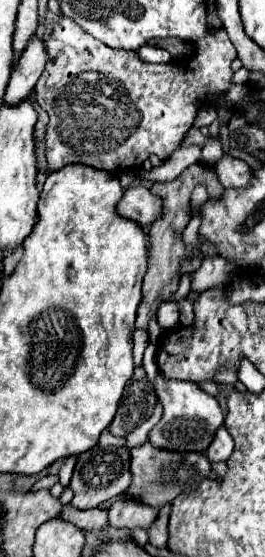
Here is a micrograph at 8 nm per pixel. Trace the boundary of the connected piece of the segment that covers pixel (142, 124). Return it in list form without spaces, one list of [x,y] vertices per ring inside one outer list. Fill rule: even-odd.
[[[57,16],[53,30],[45,40],[47,64],[45,72],[35,86],[37,102],[49,114],[47,126],[47,162],[49,170],[61,170],[67,164],[85,164],[97,170],[119,172],[141,166],[151,154],[167,160],[171,152],[183,142],[187,130],[193,126],[197,110],[205,104],[217,104],[219,94],[227,94],[227,102],[233,110],[241,110],[249,98],[247,84],[231,84],[231,62],[237,56],[223,28],[211,30],[197,44],[197,54],[191,60],[179,60],[173,64],[149,64],[143,62],[133,50],[113,50],[99,40],[93,40],[87,32],[81,32],[67,16]]]

